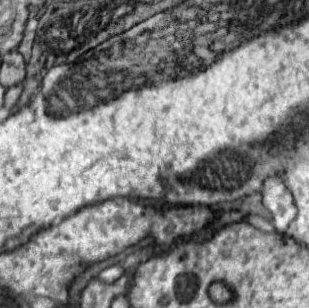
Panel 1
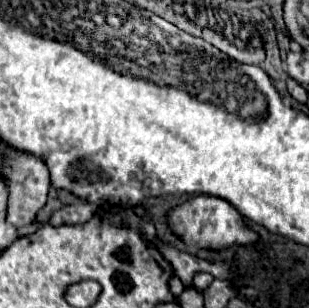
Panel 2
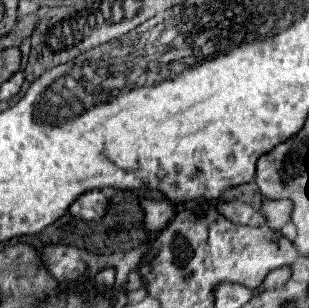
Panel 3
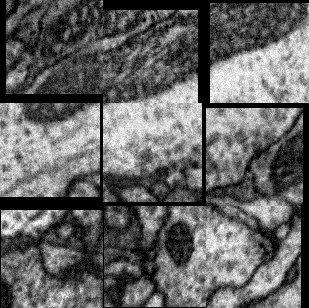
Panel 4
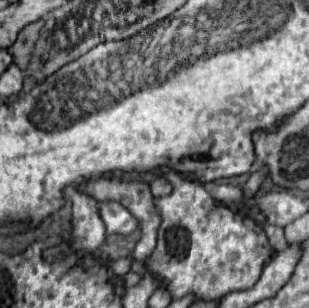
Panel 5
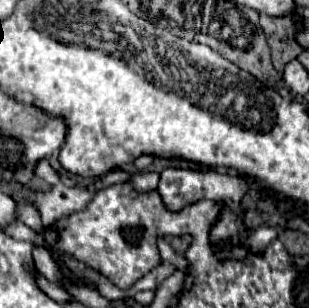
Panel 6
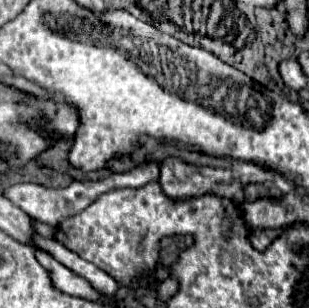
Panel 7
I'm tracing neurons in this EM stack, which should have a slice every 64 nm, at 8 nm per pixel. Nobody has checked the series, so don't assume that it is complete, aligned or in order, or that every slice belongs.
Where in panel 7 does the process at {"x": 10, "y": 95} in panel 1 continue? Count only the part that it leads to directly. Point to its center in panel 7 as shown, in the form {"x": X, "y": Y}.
{"x": 292, "y": 71}

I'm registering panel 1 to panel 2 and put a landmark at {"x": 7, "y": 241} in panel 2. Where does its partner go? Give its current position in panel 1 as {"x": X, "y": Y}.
{"x": 301, "y": 241}

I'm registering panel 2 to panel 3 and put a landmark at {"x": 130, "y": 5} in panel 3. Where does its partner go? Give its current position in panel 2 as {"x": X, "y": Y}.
{"x": 178, "y": 5}

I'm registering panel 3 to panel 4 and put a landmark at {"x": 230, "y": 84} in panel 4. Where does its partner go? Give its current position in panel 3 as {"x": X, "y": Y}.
{"x": 226, "y": 82}

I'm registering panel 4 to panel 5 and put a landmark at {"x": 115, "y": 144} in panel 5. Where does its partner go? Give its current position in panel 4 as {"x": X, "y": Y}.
{"x": 111, "y": 141}

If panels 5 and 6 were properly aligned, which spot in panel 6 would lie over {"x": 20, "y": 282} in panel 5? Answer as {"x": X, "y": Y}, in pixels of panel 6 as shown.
{"x": 288, "y": 282}

